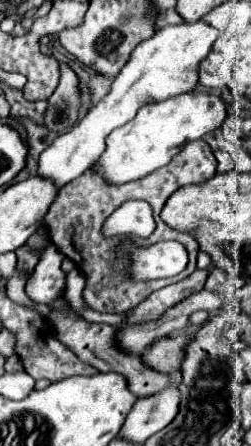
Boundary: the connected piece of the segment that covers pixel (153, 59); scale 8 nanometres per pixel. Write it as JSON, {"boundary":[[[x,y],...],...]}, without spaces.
{"boundary":[[[199,19],[197,23],[181,23],[181,25],[167,25],[163,29],[157,29],[155,35],[143,43],[139,43],[117,79],[111,85],[111,91],[105,99],[101,99],[95,107],[91,107],[91,113],[87,113],[71,131],[59,135],[39,157],[37,175],[43,179],[53,181],[57,189],[73,181],[75,177],[83,175],[103,153],[105,149],[105,137],[131,121],[135,117],[137,109],[147,103],[149,99],[163,101],[179,93],[187,93],[197,83],[197,67],[199,61],[207,57],[211,51],[213,41],[217,39],[219,31]]]}

